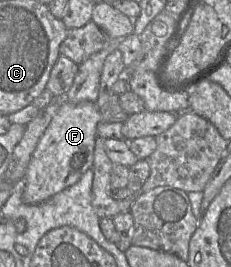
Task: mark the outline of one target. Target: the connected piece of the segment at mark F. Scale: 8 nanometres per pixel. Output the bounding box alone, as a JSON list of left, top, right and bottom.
[22,99,101,204]

